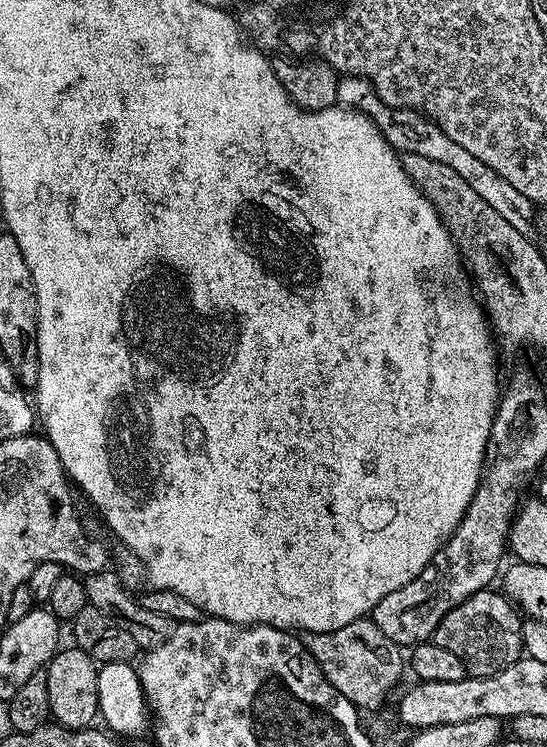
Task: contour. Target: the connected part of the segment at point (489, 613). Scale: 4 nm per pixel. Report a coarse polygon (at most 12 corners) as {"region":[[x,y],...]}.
{"region":[[503,591],[462,602],[431,643],[468,676],[493,676],[524,652],[522,616]]}

